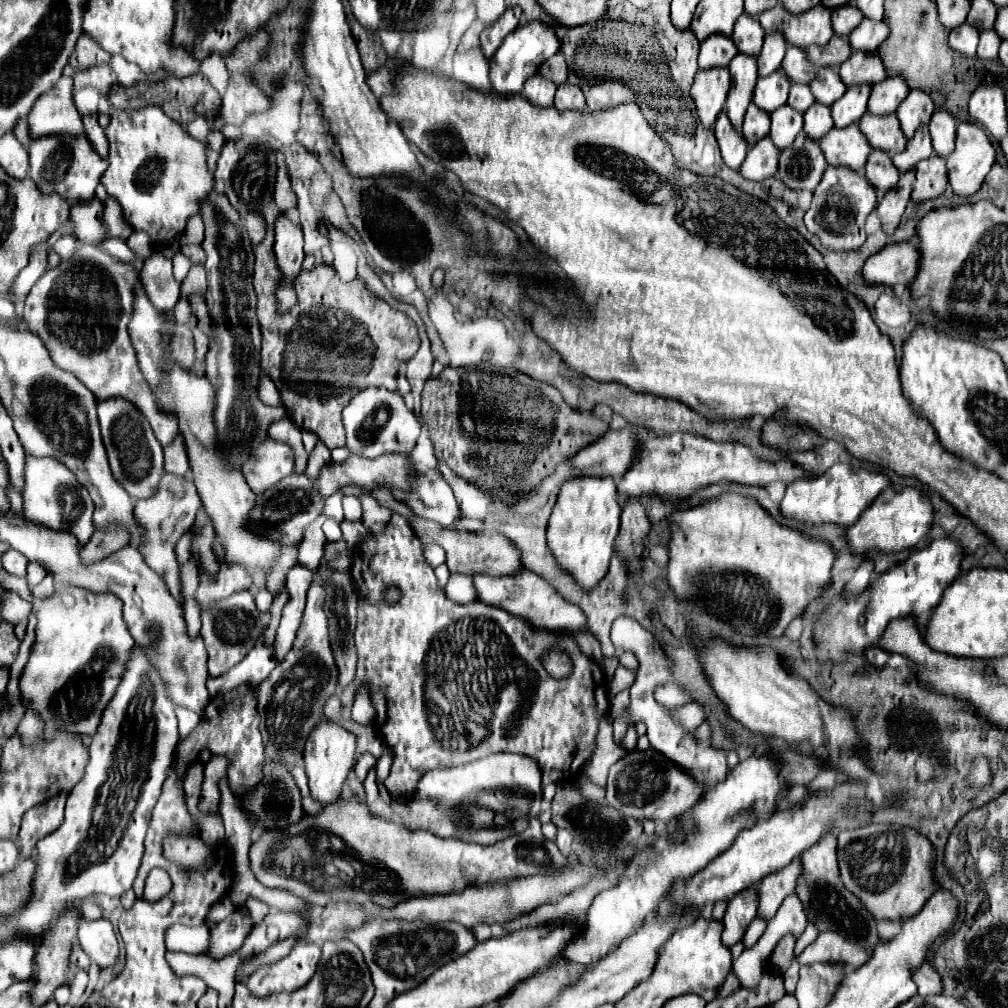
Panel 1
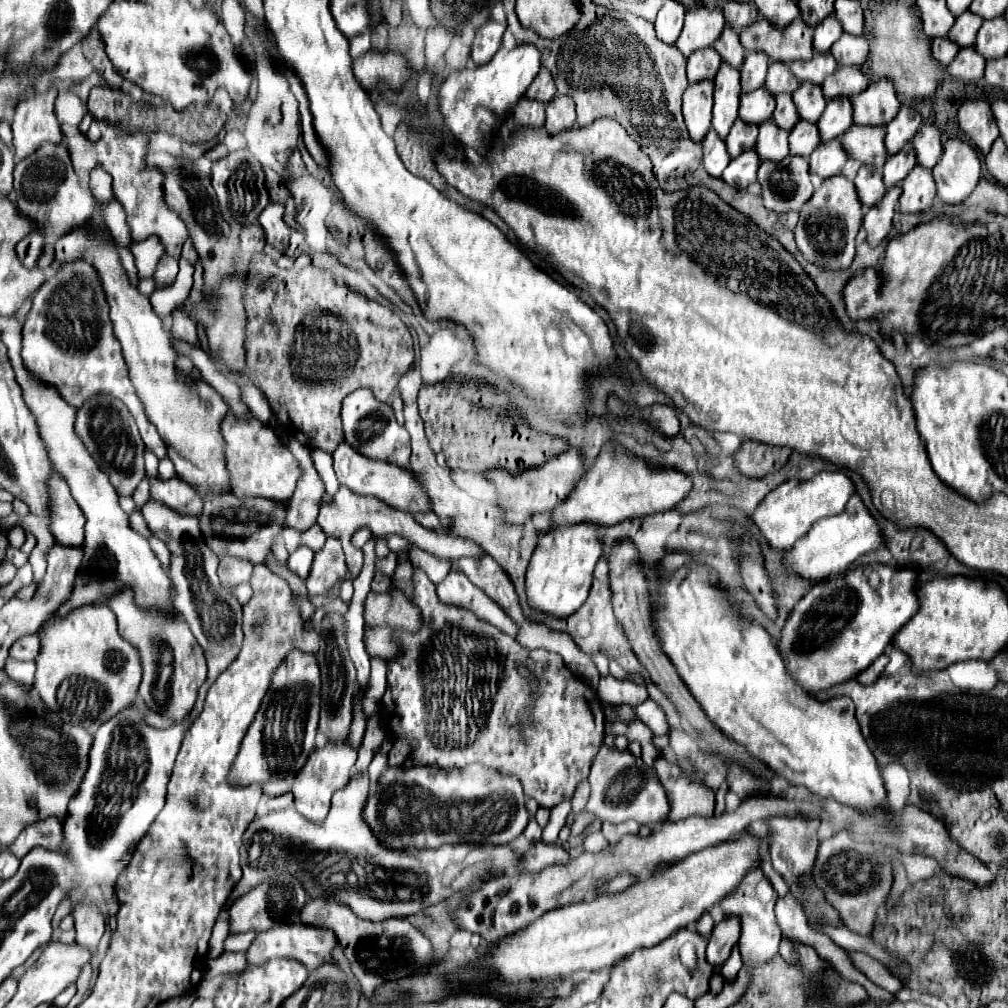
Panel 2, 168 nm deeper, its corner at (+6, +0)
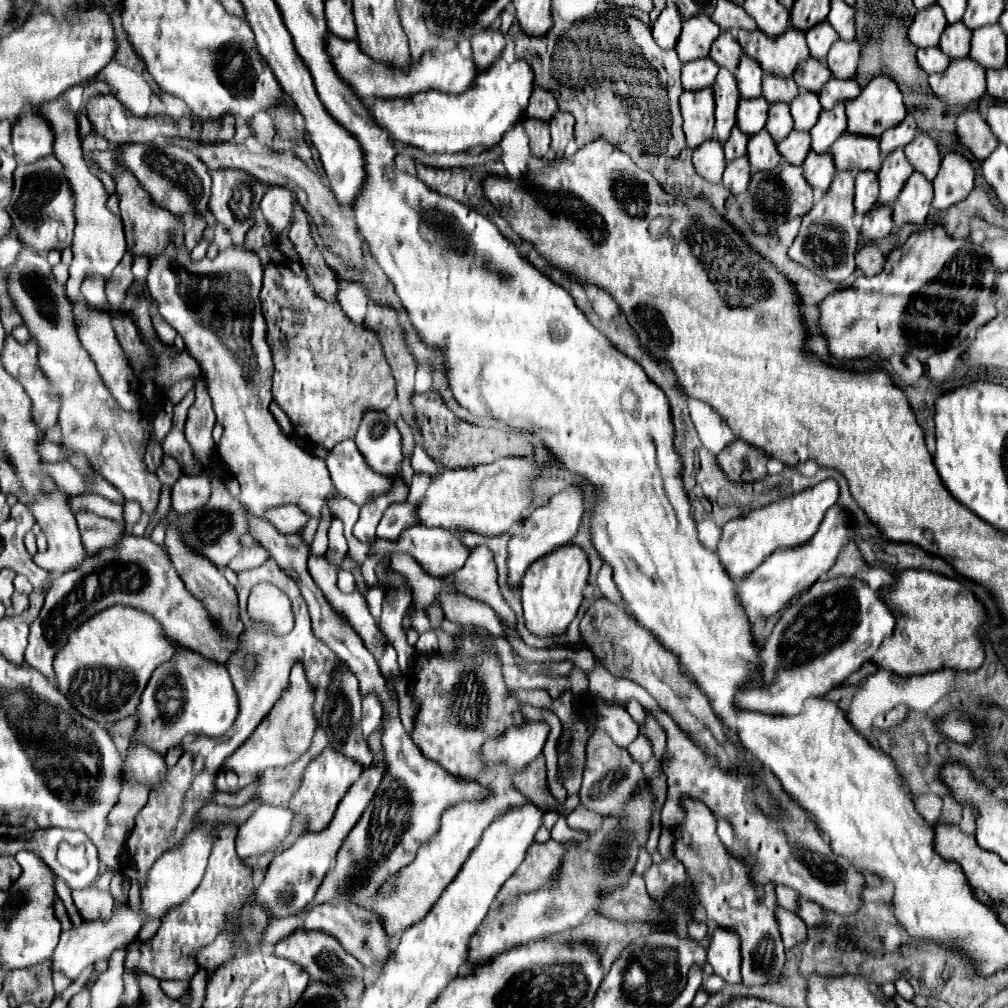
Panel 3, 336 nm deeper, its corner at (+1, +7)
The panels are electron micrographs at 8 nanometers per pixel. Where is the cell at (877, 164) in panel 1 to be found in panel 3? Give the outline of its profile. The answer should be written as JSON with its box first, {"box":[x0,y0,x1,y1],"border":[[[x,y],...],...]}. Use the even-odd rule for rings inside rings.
{"box":[855,172,879,214],"border":[[[855,172],[855,212],[865,214],[879,198],[879,180],[875,172]]]}

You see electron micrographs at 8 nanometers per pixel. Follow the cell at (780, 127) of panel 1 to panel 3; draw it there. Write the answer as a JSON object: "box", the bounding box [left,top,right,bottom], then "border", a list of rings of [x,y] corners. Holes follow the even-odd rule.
{"box":[747,130,781,172],"border":[[[759,130],[755,136],[749,138],[747,144],[747,156],[751,162],[751,170],[759,172],[759,170],[771,170],[779,164],[781,156],[777,150],[775,140],[771,140],[771,136],[767,136],[767,130]]]}

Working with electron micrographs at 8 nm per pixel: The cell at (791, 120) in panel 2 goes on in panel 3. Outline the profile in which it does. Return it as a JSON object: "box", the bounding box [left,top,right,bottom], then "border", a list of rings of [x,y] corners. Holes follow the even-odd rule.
{"box":[765,104,793,142],"border":[[[771,104],[771,108],[769,108],[769,120],[767,120],[765,128],[769,130],[769,134],[773,136],[775,142],[787,138],[789,132],[793,130],[789,106],[787,104]]]}

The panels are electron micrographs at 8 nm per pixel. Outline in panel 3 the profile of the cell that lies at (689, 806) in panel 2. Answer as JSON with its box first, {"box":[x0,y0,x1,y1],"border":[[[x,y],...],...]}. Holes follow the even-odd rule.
{"box":[673,800,785,986],"border":[[[683,800],[683,824],[675,830],[673,856],[685,864],[695,886],[695,896],[707,910],[707,918],[717,926],[739,934],[743,984],[761,986],[777,980],[785,964],[785,946],[779,936],[779,922],[775,920],[775,908],[779,906],[775,884],[759,886],[747,880],[747,864],[735,860],[735,856],[721,844],[715,832],[715,816],[703,802]]]}

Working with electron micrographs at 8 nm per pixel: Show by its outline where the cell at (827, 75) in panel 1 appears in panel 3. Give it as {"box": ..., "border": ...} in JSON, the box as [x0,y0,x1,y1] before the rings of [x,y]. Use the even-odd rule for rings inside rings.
{"box":[791,92,821,130],"border":[[[799,92],[799,96],[791,102],[791,116],[797,130],[811,130],[821,112],[817,92]]]}

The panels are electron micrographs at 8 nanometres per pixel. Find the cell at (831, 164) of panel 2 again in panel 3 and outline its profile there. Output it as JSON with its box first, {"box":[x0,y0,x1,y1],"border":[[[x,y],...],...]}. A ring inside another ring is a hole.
{"box":[803,152,837,200],"border":[[[809,152],[803,162],[803,168],[805,168],[807,182],[815,190],[815,200],[819,200],[823,196],[823,192],[829,188],[837,168],[835,168],[835,164],[831,164],[831,156],[827,152],[823,156],[819,156],[817,152]]]}

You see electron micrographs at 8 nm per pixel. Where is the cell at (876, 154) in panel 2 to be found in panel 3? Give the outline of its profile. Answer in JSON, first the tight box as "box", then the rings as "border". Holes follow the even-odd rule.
{"box":[829,132,881,170],"border":[[[843,132],[843,136],[829,148],[829,154],[835,160],[837,170],[879,170],[881,168],[881,150],[879,140],[867,140],[867,136],[851,136],[851,132]]]}

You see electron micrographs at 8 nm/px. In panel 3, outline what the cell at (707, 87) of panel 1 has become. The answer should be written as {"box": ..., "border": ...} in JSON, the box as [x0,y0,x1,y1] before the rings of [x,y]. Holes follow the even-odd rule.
{"box":[681,88,715,148],"border":[[[703,88],[699,92],[683,92],[681,98],[681,114],[683,114],[683,132],[689,148],[697,148],[705,140],[713,138],[715,124],[715,96],[711,88]]]}

